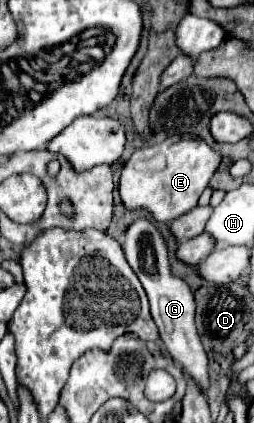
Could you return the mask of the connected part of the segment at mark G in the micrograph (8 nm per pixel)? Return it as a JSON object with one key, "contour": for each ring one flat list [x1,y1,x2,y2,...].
{"contour":[[137,218,127,230,123,232,123,252,127,256,129,266,141,280,149,304,151,304,151,316,159,328,159,336,163,340,165,350,171,354,171,358,181,364,181,368,197,380,201,390,207,390,207,354,203,350,201,338,195,328,195,296,191,288,181,280,179,276,173,276,171,262,169,262,169,250,163,234,157,230,157,226,149,218]]}

